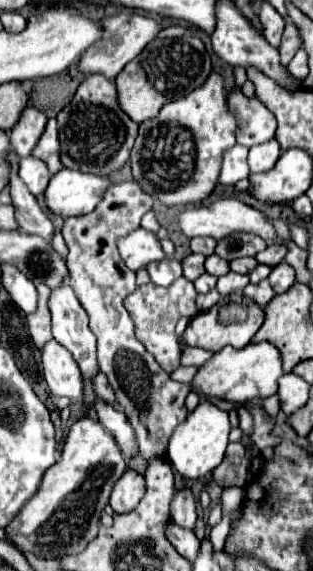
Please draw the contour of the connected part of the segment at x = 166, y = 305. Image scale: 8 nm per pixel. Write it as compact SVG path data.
M180 278L176 280L172 286L168 288L162 288L162 286L154 286L152 282L150 284L144 284L144 286L138 286L126 300L124 300L124 306L126 310L130 312L130 318L134 320L134 332L136 332L136 338L144 344L144 348L158 360L158 364L162 366L162 370L166 372L172 372L180 366L180 344L178 344L178 336L174 332L176 328L176 322L182 318L182 316L196 316L196 290L194 290L194 284L186 278Z

